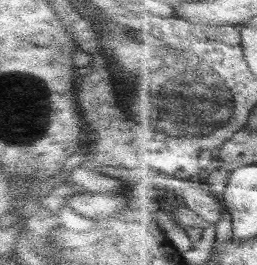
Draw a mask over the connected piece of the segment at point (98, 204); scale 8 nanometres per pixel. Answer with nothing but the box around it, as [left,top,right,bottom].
[67,191,128,220]

